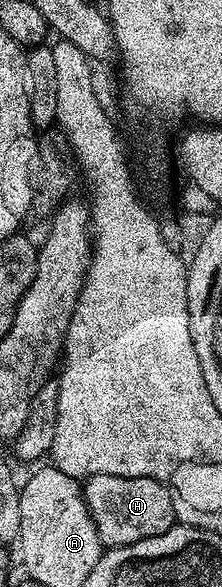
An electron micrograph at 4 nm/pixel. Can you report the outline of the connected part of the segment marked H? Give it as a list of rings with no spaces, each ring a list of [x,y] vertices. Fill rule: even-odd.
[[[93,475],[82,482],[83,498],[104,546],[132,545],[169,531],[177,523],[172,490],[157,479]]]

